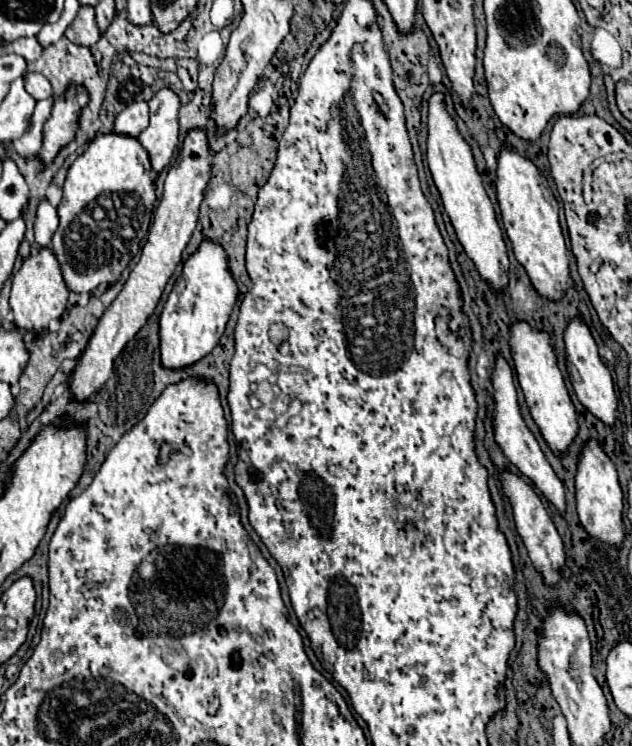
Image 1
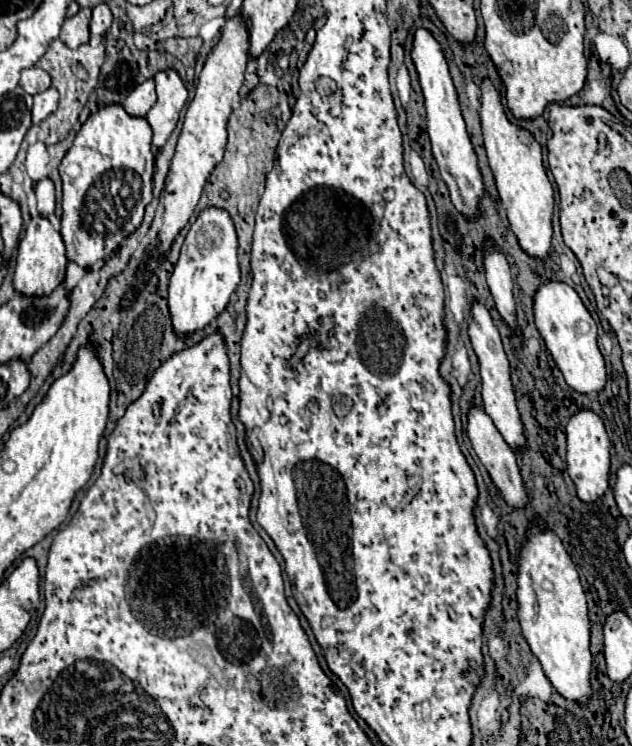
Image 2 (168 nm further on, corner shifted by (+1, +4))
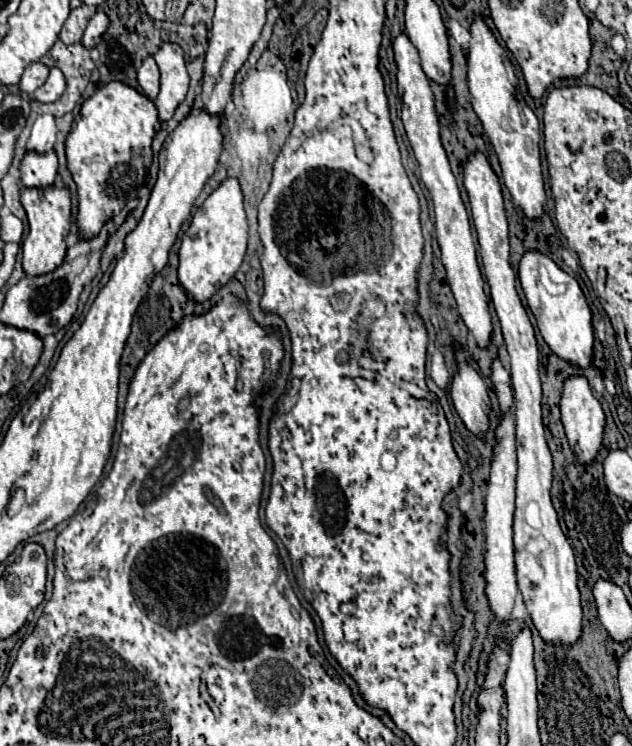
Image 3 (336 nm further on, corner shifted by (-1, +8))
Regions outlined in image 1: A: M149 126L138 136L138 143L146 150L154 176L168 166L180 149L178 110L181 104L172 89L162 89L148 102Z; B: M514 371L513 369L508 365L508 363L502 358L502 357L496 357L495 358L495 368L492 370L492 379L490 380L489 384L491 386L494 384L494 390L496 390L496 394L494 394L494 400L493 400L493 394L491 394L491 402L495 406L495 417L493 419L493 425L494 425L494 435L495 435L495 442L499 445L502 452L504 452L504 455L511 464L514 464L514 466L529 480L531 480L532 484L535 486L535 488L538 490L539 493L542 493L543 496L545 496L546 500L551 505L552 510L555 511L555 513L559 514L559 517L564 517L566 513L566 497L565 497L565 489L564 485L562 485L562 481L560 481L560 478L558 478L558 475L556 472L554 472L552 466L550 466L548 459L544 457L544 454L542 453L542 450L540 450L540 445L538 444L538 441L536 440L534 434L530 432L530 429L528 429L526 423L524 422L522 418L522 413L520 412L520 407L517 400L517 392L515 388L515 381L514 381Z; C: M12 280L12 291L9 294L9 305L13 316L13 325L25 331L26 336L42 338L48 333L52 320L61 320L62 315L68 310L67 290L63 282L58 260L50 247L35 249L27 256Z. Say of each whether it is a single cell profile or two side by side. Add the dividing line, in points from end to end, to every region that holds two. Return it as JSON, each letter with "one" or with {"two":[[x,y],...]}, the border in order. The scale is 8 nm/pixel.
{"A":"one","B":"one","C":"one"}

